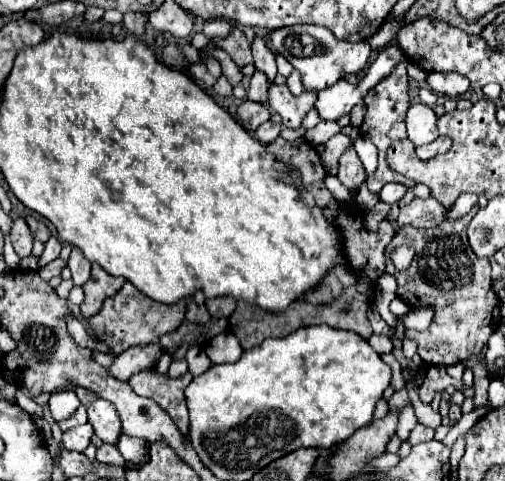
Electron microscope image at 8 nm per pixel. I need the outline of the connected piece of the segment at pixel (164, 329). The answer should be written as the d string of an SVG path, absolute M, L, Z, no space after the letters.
M126 281L124 287L116 295L112 295L104 301L104 305L100 307L100 313L96 313L88 319L88 325L94 333L94 337L98 341L106 343L112 353L122 353L124 349L136 347L140 343L146 343L146 345L154 343L160 337L172 333L184 321L184 313L186 313L184 299L174 305L164 305L164 303L152 301L144 293L140 293L132 283Z

